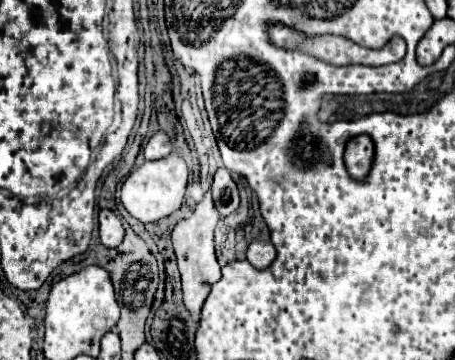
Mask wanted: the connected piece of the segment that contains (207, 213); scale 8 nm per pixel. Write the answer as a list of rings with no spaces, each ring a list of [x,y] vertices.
[[[206,195],[196,209],[192,211],[192,217],[186,221],[178,221],[172,231],[172,245],[178,259],[178,269],[182,275],[182,291],[184,291],[184,303],[190,309],[190,313],[198,315],[202,309],[204,299],[210,293],[210,285],[220,279],[220,265],[214,255],[214,227],[218,221],[218,211],[212,203],[212,197]]]

